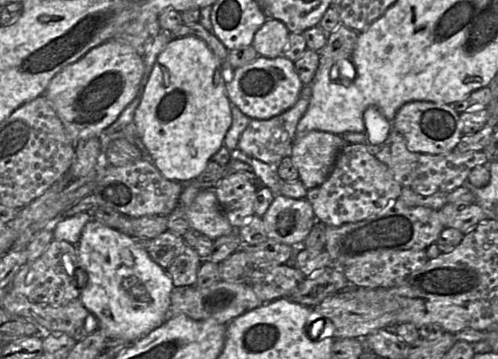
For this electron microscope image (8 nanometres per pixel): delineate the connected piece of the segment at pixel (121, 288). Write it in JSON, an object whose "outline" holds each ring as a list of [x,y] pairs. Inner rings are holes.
{"outline":[[[92,219],[82,230],[77,250],[79,262],[88,276],[79,299],[97,317],[99,329],[104,330],[109,339],[123,339],[134,343],[164,324],[169,317],[173,281],[166,269],[158,265],[134,238]]]}

